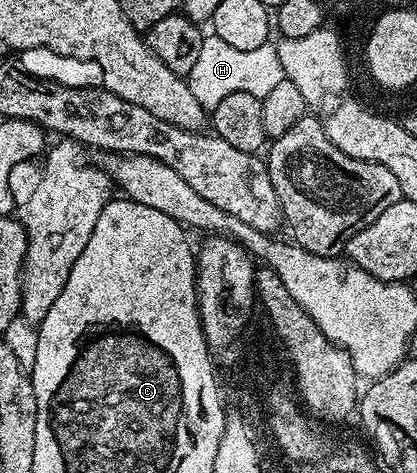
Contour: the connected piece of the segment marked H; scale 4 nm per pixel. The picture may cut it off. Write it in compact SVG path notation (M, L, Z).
M211 33L205 36L203 48L199 51L198 60L195 61L187 82L195 99L207 111L211 111L230 93L251 93L252 96L262 99L283 79L285 70L282 61L279 60L276 44L268 42L258 49L241 50L228 45L222 38Z

